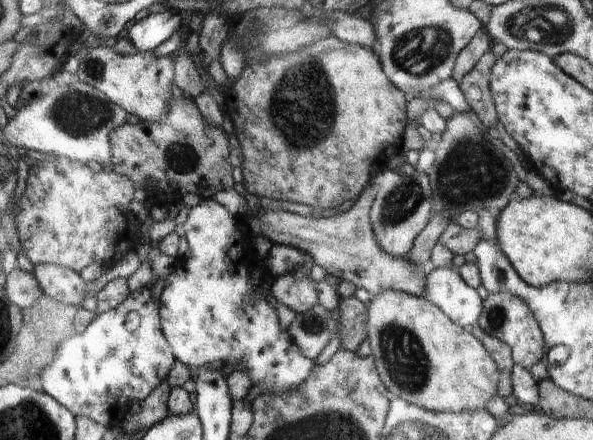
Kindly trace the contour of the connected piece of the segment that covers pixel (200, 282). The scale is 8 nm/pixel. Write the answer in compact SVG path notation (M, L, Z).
M207 198L198 206L190 209L187 221L184 223L185 237L187 238L189 244L189 251L185 256L175 257L176 260L175 263L173 263L173 269L166 277L164 289L160 297L160 312L164 336L168 337L169 345L172 345L173 353L176 354L176 358L191 370L211 366L213 364L218 364L223 367L223 365L232 365L232 363L235 364L237 369L239 367L238 364L243 363L243 365L247 367L245 371L248 373L248 378L251 378L253 387L259 383L261 393L281 393L282 391L296 388L301 381L304 381L314 368L313 361L306 358L304 354L300 352L300 349L297 347L296 342L293 341L293 338L290 336L288 331L283 333L283 329L279 327L277 313L271 309L269 302L261 296L259 289L260 285L257 286L255 294L251 293L251 283L249 283L249 281L251 281L251 271L257 267L257 263L261 261L261 258L257 256L257 251L253 248L253 237L245 233L243 229L239 229L237 224L239 223L235 223L235 221L233 221L233 215L231 215L231 213L229 213L229 211L227 211L227 209L225 209L225 207L223 207L220 203L217 203L214 198Z

